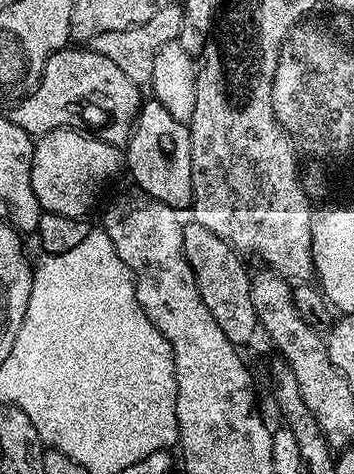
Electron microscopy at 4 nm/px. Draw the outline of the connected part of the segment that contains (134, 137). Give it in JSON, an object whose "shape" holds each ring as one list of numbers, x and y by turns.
{"shape":[[143,100,124,146,124,165,143,193,168,207,189,210,192,203,192,143,187,122,172,119,159,101]]}

